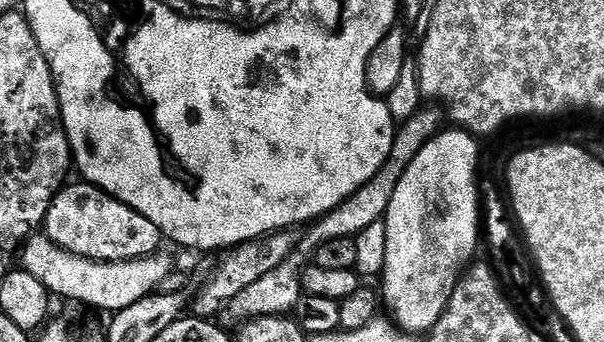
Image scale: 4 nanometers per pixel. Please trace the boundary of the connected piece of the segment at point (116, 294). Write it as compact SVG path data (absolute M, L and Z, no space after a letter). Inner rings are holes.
M34 234L25 241L20 253L24 271L35 274L39 282L54 297L62 296L65 300L74 300L77 304L86 304L89 308L98 308L101 312L112 314L135 306L145 296L152 295L163 278L171 270L171 264L161 254L147 256L143 260L127 260L119 264L103 264L98 260L87 260L64 252L52 244L48 236Z

